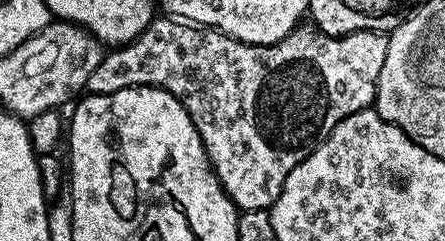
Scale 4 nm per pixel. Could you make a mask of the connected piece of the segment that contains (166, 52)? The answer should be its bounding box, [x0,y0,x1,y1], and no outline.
[92,16,388,212]

